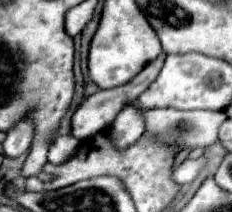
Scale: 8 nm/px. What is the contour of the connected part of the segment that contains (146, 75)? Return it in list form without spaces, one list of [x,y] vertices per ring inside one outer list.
[[[162,54],[160,58],[156,58],[154,62],[150,62],[136,78],[132,78],[132,82],[128,82],[128,84],[124,84],[124,86],[120,86],[120,88],[98,90],[96,94],[88,96],[88,98],[80,104],[80,108],[76,110],[76,114],[72,116],[72,134],[74,134],[78,140],[88,140],[88,138],[96,136],[98,132],[106,132],[106,130],[112,126],[116,114],[118,114],[124,106],[134,104],[134,102],[138,100],[138,96],[152,84],[152,80],[156,80],[156,76],[158,76],[158,72],[160,72],[160,68],[162,68],[164,58],[166,58],[166,54]]]

